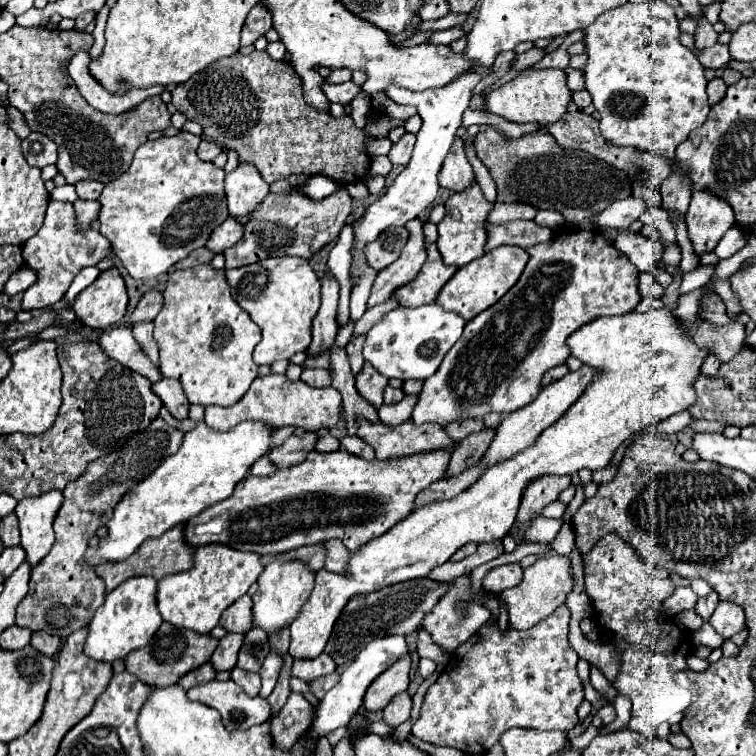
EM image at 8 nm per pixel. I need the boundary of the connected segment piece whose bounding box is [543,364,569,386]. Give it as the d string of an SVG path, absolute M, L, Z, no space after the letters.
M563 364L563 366L557 366L557 368L551 368L551 370L543 376L543 386L551 384L551 382L555 382L555 380L559 380L559 378L563 378L567 372L569 372L569 368L567 368L565 364Z

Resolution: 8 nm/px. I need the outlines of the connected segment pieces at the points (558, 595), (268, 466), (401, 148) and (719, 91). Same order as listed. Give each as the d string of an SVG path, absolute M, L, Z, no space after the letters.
M551 554L549 558L537 560L533 566L525 568L521 584L517 584L515 588L511 588L507 592L501 592L499 600L507 608L509 626L515 630L527 630L527 628L539 624L541 620L545 620L549 614L553 614L557 606L565 604L565 598L571 592L571 588L573 588L573 578L571 578L569 558Z
M263 456L261 460L257 460L253 466L251 466L251 474L257 474L257 476L263 476L263 474L271 474L271 472L275 472L277 468L269 462L269 458L267 456Z
M405 134L397 144L393 144L391 152L389 152L389 160L393 164L401 164L405 166L407 160L411 160L411 152L413 152L413 144L415 144L415 134Z
M713 78L709 84L707 84L707 94L709 94L709 104L717 104L723 96L725 96L725 90L727 90L727 84L721 80L721 78Z

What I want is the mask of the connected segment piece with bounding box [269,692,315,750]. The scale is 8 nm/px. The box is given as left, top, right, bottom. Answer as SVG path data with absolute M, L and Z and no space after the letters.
M291 692L289 700L279 710L279 714L269 720L275 744L281 750L291 746L297 740L297 736L301 736L309 728L313 712L313 706L299 692Z

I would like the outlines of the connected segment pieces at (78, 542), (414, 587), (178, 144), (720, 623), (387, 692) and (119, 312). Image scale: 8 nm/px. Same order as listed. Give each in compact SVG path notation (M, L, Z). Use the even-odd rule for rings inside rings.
M155 418L149 428L133 436L125 448L119 448L99 460L91 462L87 470L63 490L63 504L55 516L55 544L51 552L33 568L29 580L29 592L17 606L17 626L29 630L43 630L59 638L67 638L75 630L89 626L95 610L105 600L103 580L89 568L83 568L79 562L89 544L89 538L95 536L97 528L111 520L115 504L135 486L139 480L145 480L167 456L175 454L183 442L183 432L171 428L163 418Z
M429 578L419 580L407 580L401 584L395 584L391 588L383 588L379 592L353 596L349 604L345 604L339 620L335 622L335 628L331 632L331 638L325 646L325 652L337 662L337 666L347 666L355 656L375 638L401 634L407 636L415 632L421 626L421 620L427 612L433 610L433 606L439 602L443 592L447 592L449 584L435 582Z
M179 132L173 138L163 136L159 140L145 142L135 152L131 168L123 176L111 180L99 196L101 204L99 232L111 242L115 256L121 260L121 264L135 280L157 278L159 274L165 274L173 264L183 260L189 252L205 246L207 238L211 236L211 230L215 230L225 218L229 218L225 190L223 190L225 172L213 166L211 162L203 162L197 158L199 142L201 138L189 132Z
M721 602L709 622L723 636L723 640L731 640L745 628L745 614L741 606L733 602Z
M405 654L397 664L391 666L391 670L383 672L375 684L371 684L371 688L367 690L367 696L363 700L363 706L367 712L377 712L383 710L385 704L399 692L407 690L409 686L409 668L411 668L411 660L409 654Z
M117 268L101 272L101 276L75 298L71 308L87 328L105 330L121 322L127 308L127 290Z

